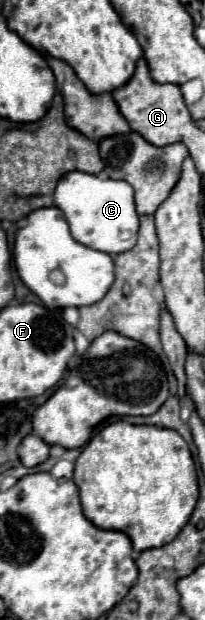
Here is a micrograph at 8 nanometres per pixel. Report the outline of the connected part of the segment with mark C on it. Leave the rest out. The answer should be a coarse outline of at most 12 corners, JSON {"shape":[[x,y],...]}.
{"shape":[[88,172],[60,178],[54,206],[72,236],[122,254],[138,212],[126,180]]}

